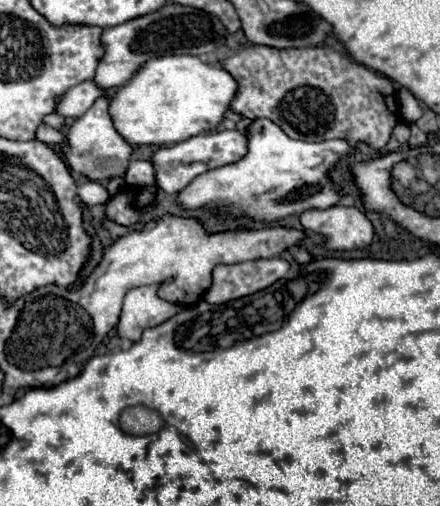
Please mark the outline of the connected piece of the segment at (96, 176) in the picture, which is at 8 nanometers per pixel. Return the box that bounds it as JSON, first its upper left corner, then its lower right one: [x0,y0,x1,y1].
[61,98,131,180]

